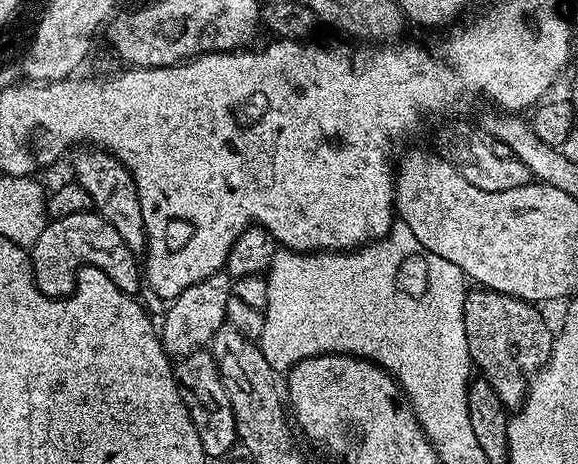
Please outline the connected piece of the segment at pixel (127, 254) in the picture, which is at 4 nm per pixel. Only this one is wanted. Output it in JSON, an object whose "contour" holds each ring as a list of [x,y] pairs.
{"contour":[[[95,211],[66,215],[49,220],[42,235],[30,246],[32,274],[36,286],[47,297],[66,297],[76,287],[76,273],[83,265],[93,265],[102,270],[123,293],[139,294],[142,289],[142,265],[138,255],[126,247],[122,235],[106,223]]]}

